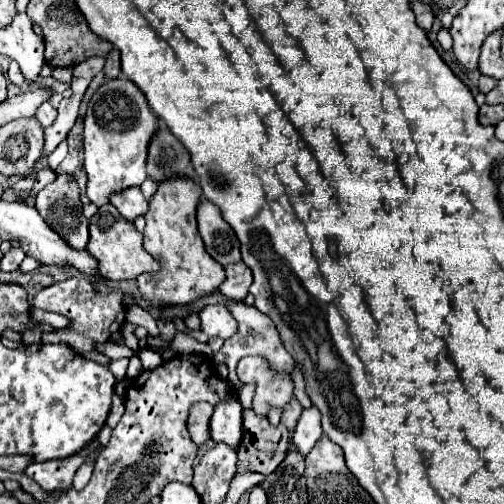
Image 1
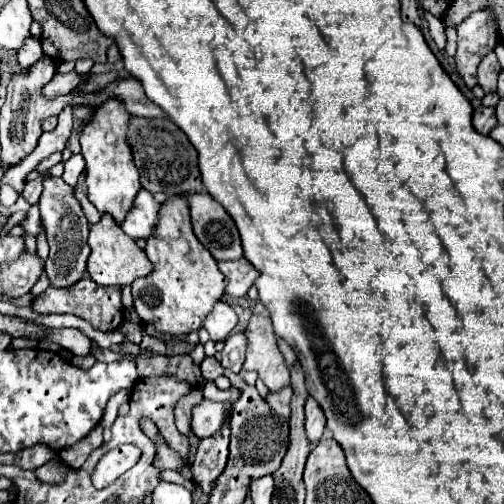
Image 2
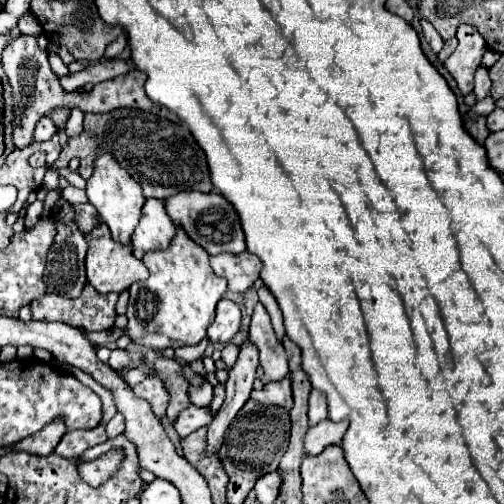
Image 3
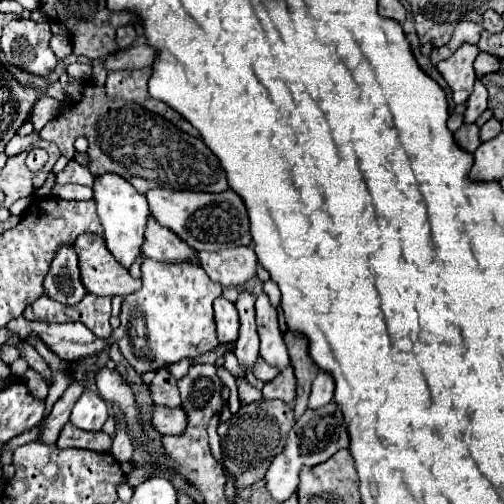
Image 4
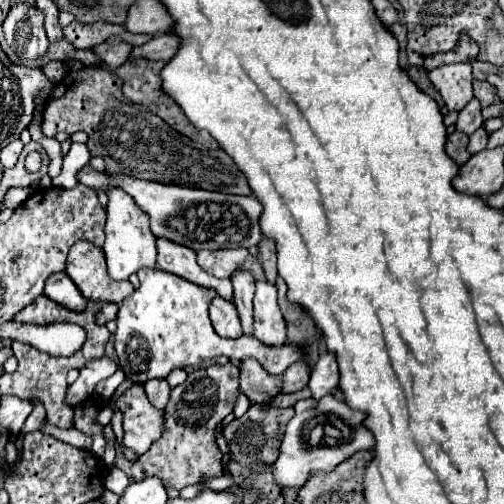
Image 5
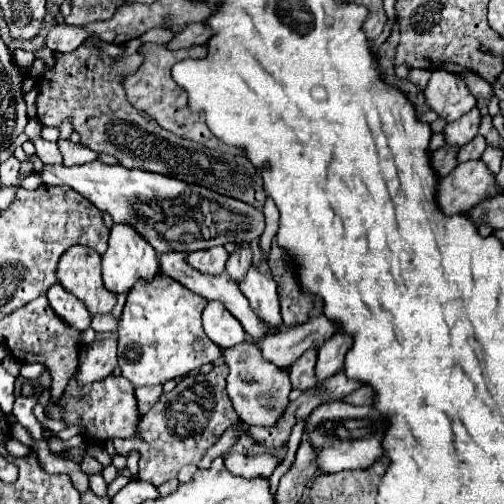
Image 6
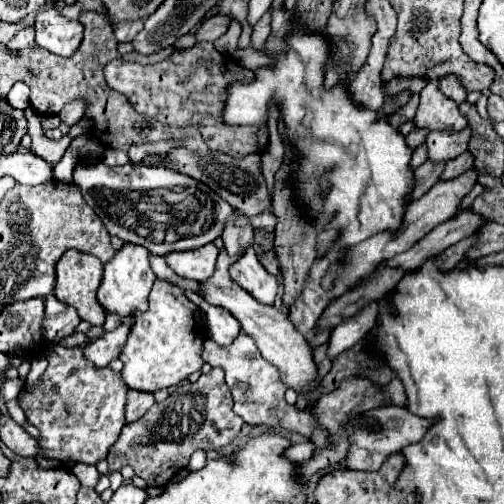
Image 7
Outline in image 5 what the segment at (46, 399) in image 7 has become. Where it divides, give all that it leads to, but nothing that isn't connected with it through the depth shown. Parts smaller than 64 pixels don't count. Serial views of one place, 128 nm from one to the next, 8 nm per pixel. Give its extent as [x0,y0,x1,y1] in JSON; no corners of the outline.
[116,386,164,456]

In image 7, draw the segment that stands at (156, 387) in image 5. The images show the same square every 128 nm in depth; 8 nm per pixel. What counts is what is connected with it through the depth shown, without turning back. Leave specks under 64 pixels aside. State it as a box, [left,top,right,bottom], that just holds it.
[126,390,154,422]

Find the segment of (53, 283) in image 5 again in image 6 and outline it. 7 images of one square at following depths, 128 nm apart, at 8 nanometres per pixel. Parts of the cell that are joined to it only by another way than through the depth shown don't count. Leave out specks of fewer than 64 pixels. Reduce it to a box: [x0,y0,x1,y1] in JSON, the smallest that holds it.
[46,282,90,330]

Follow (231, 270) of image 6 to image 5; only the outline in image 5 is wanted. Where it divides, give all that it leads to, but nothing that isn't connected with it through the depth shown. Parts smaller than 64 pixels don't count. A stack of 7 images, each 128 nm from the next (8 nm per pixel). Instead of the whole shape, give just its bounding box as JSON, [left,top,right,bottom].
[232,272,254,336]

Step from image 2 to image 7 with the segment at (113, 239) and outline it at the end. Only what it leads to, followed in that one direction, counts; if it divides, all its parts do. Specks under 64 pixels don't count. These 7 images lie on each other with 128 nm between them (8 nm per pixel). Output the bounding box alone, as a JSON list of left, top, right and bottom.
[54,250,106,326]

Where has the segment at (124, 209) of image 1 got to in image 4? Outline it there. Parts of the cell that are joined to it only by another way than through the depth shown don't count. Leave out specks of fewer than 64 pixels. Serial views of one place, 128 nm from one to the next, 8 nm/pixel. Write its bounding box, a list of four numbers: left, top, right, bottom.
[142,214,196,262]

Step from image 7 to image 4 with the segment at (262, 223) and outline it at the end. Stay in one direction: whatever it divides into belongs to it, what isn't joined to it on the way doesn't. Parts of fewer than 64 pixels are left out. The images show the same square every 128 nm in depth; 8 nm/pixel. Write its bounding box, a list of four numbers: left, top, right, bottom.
[146,190,250,250]

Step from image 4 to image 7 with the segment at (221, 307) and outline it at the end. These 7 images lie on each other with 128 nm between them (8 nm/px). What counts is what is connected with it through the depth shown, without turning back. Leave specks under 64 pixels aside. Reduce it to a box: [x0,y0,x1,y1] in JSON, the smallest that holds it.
[185,290,240,346]

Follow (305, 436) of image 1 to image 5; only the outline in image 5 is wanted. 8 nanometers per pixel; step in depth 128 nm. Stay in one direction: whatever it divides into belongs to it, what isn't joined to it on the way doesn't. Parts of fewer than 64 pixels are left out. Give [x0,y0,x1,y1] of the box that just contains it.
[308,350,338,400]

